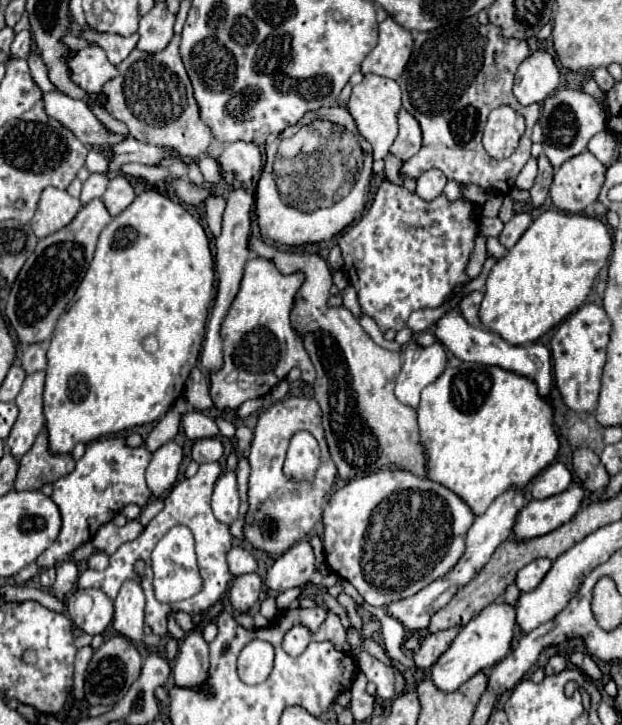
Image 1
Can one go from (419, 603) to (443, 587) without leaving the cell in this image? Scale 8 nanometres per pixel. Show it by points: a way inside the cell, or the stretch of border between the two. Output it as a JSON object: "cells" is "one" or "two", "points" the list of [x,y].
{"cells":"one","points":[[430,594]]}

